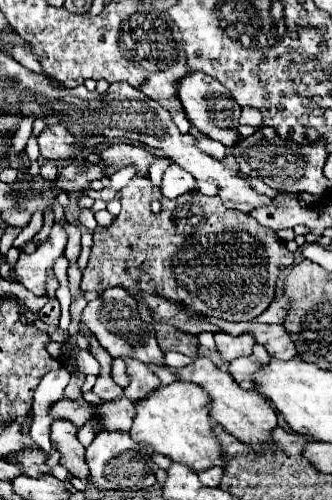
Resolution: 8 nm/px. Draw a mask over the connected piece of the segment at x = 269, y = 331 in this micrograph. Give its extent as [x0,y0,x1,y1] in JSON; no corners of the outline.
[210,319,294,361]

